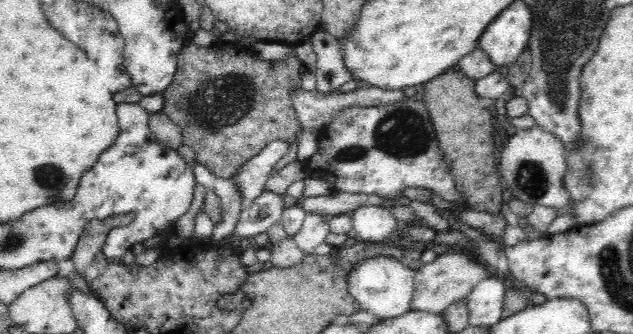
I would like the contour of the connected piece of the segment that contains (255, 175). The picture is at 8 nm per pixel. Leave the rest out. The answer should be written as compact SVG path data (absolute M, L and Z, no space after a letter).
M277 138L269 142L231 177L240 193L242 206L248 206L264 191L272 166L287 153L288 148L288 141L281 141Z

